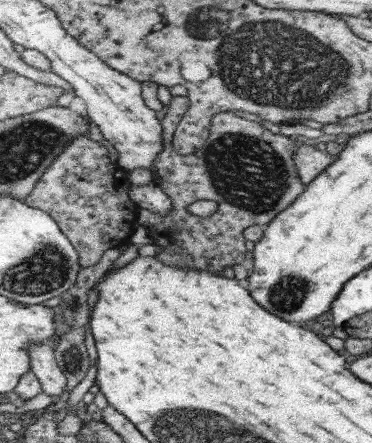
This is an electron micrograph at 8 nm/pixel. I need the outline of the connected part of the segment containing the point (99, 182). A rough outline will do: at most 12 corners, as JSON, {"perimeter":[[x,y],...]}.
{"perimeter":[[77,136],[24,201],[82,267],[139,225],[110,145]]}

